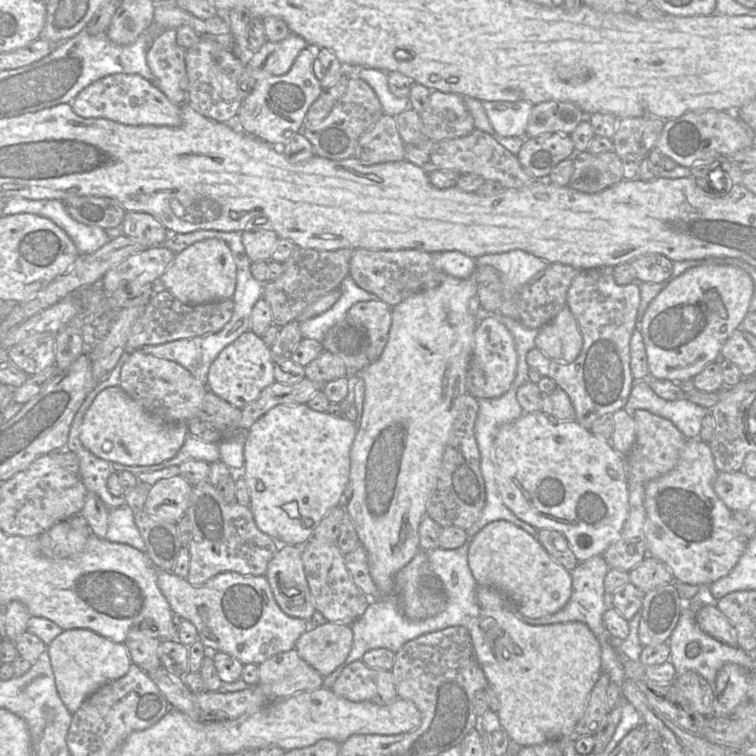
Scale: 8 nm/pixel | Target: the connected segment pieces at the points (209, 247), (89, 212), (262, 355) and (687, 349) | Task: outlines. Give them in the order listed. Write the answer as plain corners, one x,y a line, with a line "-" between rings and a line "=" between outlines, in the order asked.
218,238
197,241
175,254
172,263
160,276
158,285
186,305
199,305
232,298
236,288
236,264
231,250
=
74,196
62,202
73,219
102,229
119,229
126,214
118,201
108,197
=
250,329
226,346
208,370
207,388
232,406
242,409
255,401
261,391
275,382
270,347
=
732,265
695,266
672,280
651,301
641,321
650,376
692,380
720,356
727,339
740,328
753,296
750,274

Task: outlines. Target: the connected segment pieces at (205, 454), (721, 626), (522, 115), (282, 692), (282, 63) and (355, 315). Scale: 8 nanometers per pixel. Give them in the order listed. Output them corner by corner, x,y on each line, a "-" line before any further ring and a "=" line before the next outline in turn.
188,432
178,453
173,458
159,464
149,466
128,466
117,462
110,461
110,463
112,463
111,466
114,468
112,474
119,471
128,471
133,474
140,474
162,470
170,466
179,466
187,460
200,460
210,464
219,459
220,452
217,443
206,442
=
707,601
699,607
696,613
696,622
703,632
719,642
732,647
738,646
735,629
714,601
=
484,101
483,108
495,130
502,137
525,137
534,105
529,101
=
296,649
276,654
258,666
257,685
269,699
323,687
323,677
298,655
=
290,33
278,42
268,40
257,52
253,52
240,77
242,100
251,93
258,81
286,74
298,54
306,47
308,44
301,36
=
382,300
360,301
350,307
346,317
365,328
369,338
367,357
370,363
377,360
388,342
392,307

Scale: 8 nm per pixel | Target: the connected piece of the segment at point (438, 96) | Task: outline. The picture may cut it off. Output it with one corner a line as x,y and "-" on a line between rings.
431,91
426,108
419,114
423,134
436,142
461,138
475,129
463,96
455,93

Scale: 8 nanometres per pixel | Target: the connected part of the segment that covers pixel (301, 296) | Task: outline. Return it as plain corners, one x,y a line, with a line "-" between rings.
296,245
291,256
283,263
282,274
275,281
264,282
262,296
271,307
272,323
280,328
295,321
309,304
337,288
349,274
353,250
342,248
327,251

